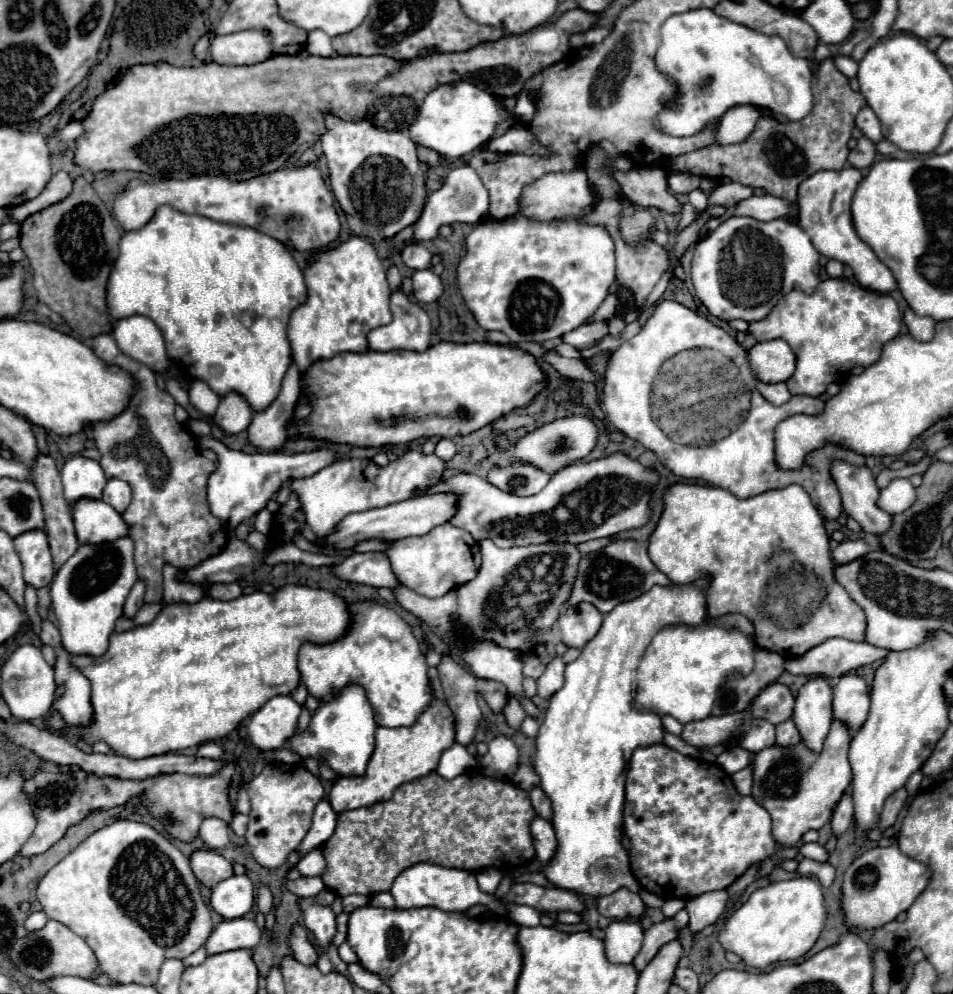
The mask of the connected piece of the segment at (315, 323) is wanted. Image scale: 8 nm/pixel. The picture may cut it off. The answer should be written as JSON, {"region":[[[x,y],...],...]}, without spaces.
{"region":[[[352,234],[338,248],[318,252],[304,268],[304,280],[308,286],[308,300],[292,312],[288,324],[292,356],[302,374],[320,358],[332,358],[338,352],[366,352],[366,334],[392,320],[386,270],[372,242],[366,238]]]}

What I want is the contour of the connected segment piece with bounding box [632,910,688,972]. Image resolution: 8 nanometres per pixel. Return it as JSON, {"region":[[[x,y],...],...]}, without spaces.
{"region":[[[680,910],[674,918],[668,918],[660,924],[654,924],[652,928],[648,928],[644,932],[644,944],[642,944],[642,950],[640,954],[634,958],[632,966],[642,972],[644,966],[656,956],[656,952],[662,948],[662,944],[674,940],[680,932],[680,928],[684,928],[688,924],[688,912],[686,910]]]}

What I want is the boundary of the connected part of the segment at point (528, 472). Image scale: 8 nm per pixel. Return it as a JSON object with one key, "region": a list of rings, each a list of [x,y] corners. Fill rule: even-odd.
{"region":[[[506,464],[490,468],[486,478],[504,492],[532,496],[538,494],[548,484],[550,474],[542,472],[540,468],[534,468],[532,464]]]}

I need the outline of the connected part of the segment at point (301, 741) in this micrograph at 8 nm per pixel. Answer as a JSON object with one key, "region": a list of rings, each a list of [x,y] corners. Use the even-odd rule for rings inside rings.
{"region":[[[346,684],[332,700],[320,702],[316,712],[310,716],[310,724],[304,732],[296,732],[288,744],[300,758],[314,758],[330,766],[338,776],[364,776],[368,760],[374,752],[374,732],[378,724],[374,720],[372,706],[366,698],[366,690],[360,684]]]}

